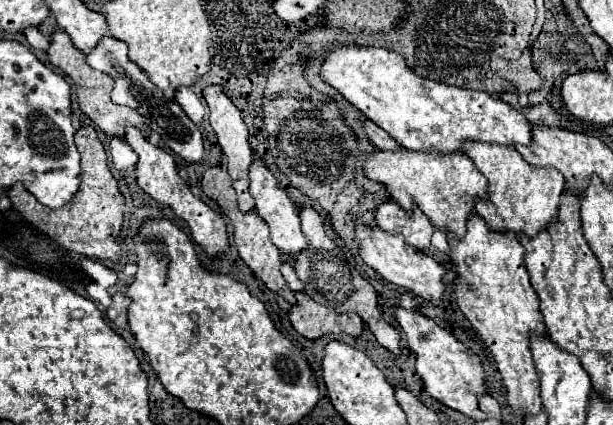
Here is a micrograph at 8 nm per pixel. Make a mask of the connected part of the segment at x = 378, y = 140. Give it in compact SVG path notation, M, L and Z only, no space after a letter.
M363 119L363 129L367 133L367 139L377 147L377 149L397 149L401 147L395 139L389 139L389 135L385 135L385 131L381 131L381 127L377 127L373 121Z

